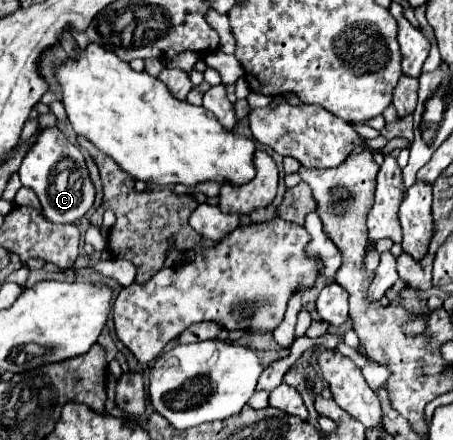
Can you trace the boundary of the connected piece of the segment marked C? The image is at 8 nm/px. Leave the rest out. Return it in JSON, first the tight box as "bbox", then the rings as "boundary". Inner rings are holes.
{"bbox":[20,127,96,223],"boundary":[[[48,127],[38,137],[36,145],[28,151],[20,165],[20,181],[24,187],[30,187],[42,205],[42,213],[50,223],[76,223],[86,217],[86,213],[94,207],[96,189],[90,181],[86,159],[78,147],[74,147],[58,127]],[[62,161],[72,161],[74,165],[64,165],[64,175],[58,171],[58,165]]]}

